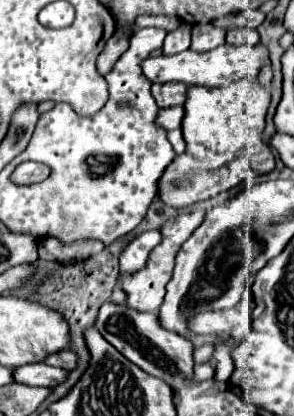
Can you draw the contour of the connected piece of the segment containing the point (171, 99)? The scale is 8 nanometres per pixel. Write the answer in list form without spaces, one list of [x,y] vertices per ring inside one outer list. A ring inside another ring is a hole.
[[[167,82],[167,84],[153,84],[151,88],[153,98],[159,108],[169,106],[183,106],[187,96],[187,86],[183,82]]]

